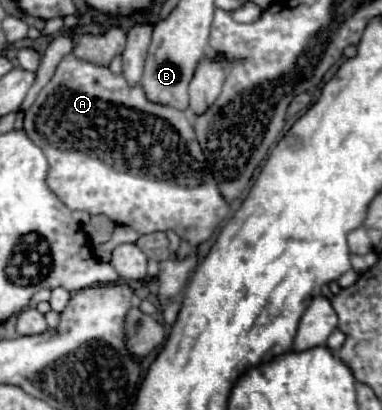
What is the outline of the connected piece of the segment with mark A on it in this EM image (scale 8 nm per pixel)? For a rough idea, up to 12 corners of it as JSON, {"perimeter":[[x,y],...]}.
{"perimeter":[[65,55],[25,113],[69,209],[193,247],[229,213],[189,115]]}

